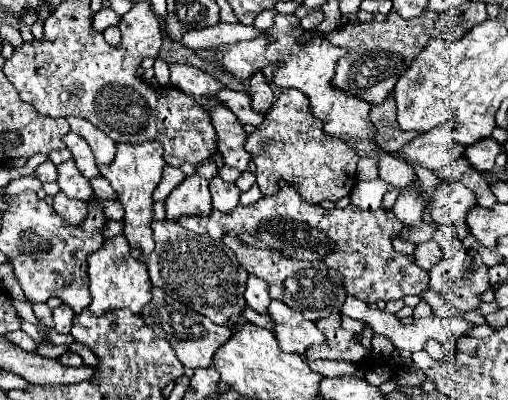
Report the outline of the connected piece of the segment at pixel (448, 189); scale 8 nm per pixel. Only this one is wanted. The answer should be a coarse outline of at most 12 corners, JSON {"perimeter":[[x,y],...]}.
{"perimeter":[[462,183],[432,193],[432,219],[470,235],[466,217],[478,201]]}

